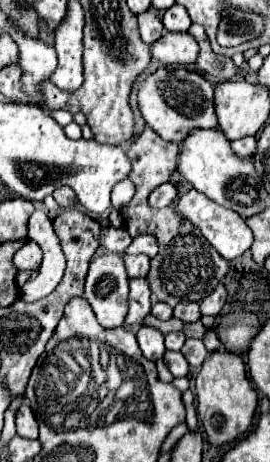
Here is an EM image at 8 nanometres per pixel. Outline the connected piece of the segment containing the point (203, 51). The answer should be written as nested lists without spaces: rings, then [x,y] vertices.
[[[192,24],[188,32],[190,32],[190,34],[198,40],[198,44],[200,44],[200,56],[198,56],[196,64],[198,64],[198,68],[200,68],[204,74],[208,74],[208,76],[212,76],[212,78],[218,78],[218,80],[230,80],[230,78],[238,72],[238,68],[234,66],[232,58],[220,56],[220,54],[214,54],[214,52],[212,52],[210,42],[208,42],[208,36],[206,36],[206,32],[204,32],[204,28],[202,28],[200,24]]]

